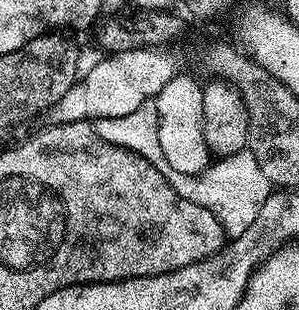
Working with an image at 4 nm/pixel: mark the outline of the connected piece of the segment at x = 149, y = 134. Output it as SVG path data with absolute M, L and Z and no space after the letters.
M151 102L140 106L140 110L132 110L132 114L124 114L124 118L100 118L93 121L96 134L104 138L106 144L111 144L117 148L125 148L127 152L134 153L135 156L144 158L180 194L180 198L188 198L196 202L196 206L204 206L212 210L214 217L222 223L222 229L227 237L233 238L244 234L249 226L257 218L259 210L270 197L272 186L268 178L264 178L264 170L256 162L256 158L249 150L237 152L231 156L223 156L215 161L204 175L199 178L180 174L168 166L168 158L164 158L164 150L160 150L160 134L158 133L158 111Z

